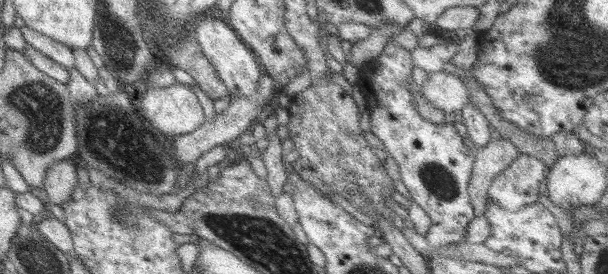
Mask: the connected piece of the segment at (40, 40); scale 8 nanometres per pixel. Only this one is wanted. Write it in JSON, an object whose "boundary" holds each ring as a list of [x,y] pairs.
{"boundary":[[[21,26],[19,31],[21,32],[23,42],[25,42],[28,47],[37,50],[65,69],[74,67],[73,52],[67,45],[57,43],[57,41],[45,37],[45,35],[39,35],[36,31],[25,26]]]}

